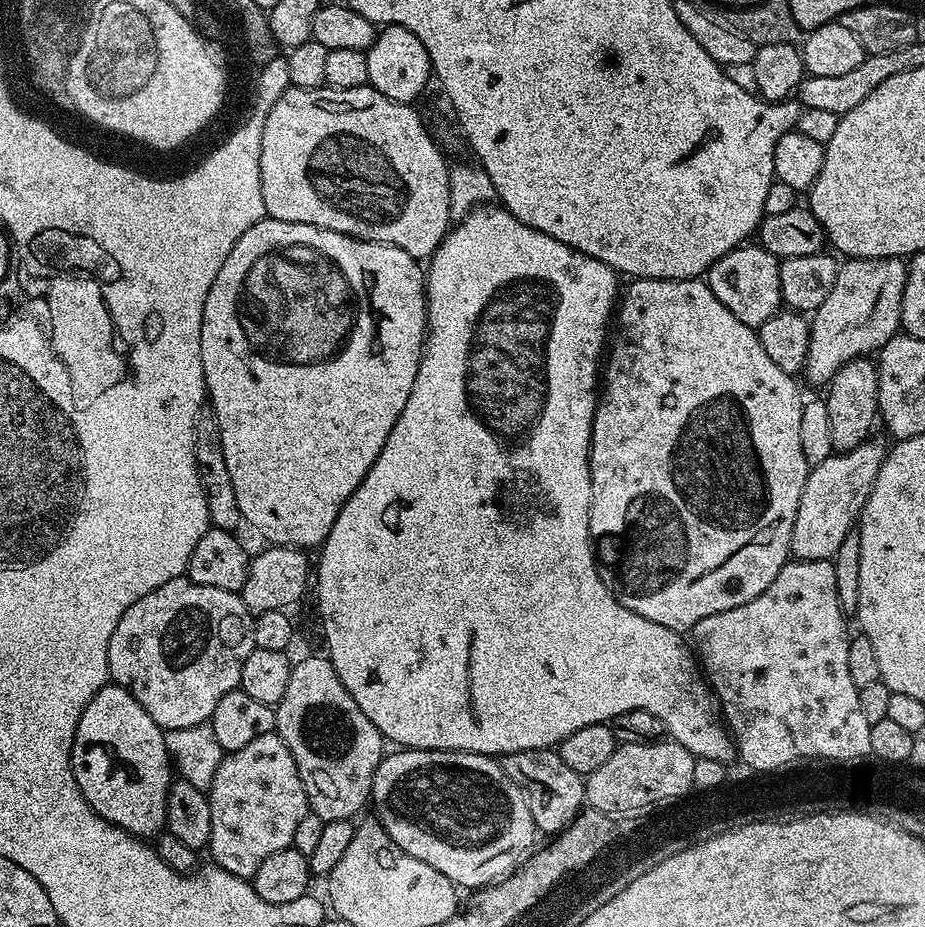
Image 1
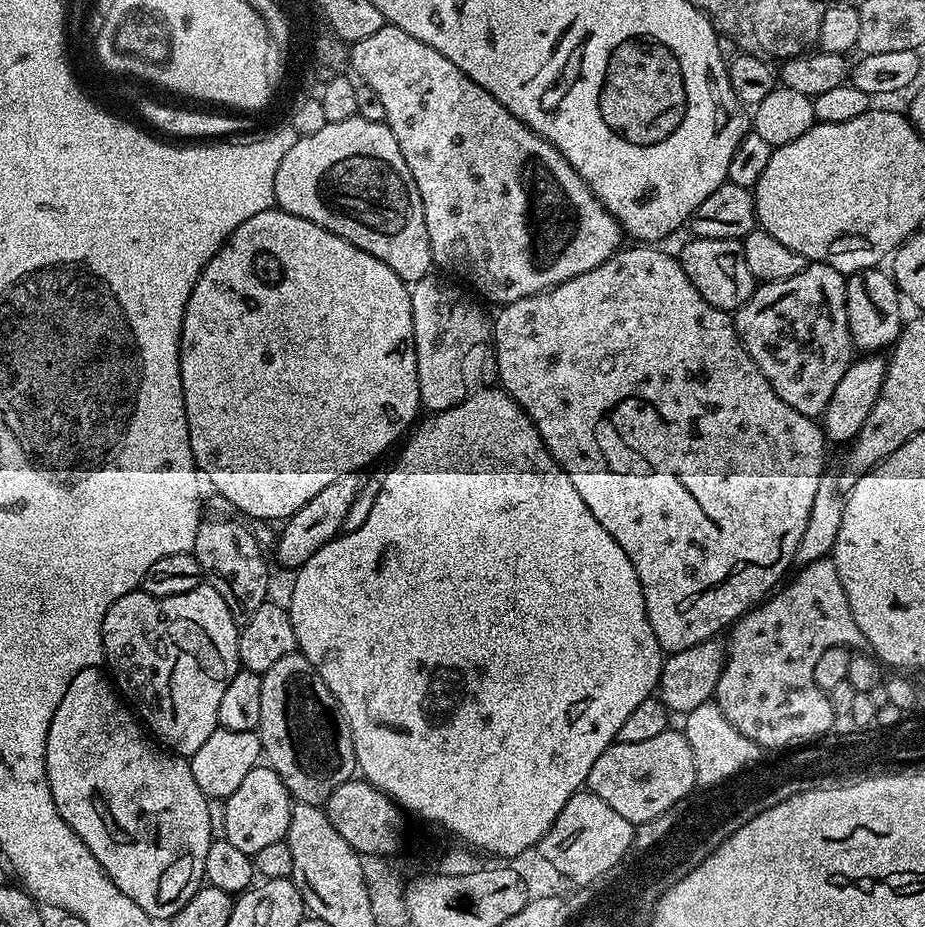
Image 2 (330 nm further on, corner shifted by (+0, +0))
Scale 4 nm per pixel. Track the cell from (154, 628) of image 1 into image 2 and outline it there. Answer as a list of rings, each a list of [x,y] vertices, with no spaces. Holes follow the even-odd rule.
[[[201,582],[194,590],[186,590],[186,594],[174,594],[173,596],[151,596],[143,590],[126,594],[122,598],[118,598],[118,602],[114,602],[114,606],[110,606],[110,610],[106,610],[102,622],[102,642],[104,643],[104,659],[107,667],[112,667],[111,679],[114,681],[115,687],[122,693],[123,699],[134,709],[135,715],[142,721],[143,727],[165,749],[171,750],[178,756],[192,757],[198,750],[198,746],[202,746],[202,742],[206,742],[206,738],[210,738],[210,734],[214,734],[214,730],[218,727],[218,705],[222,702],[222,693],[226,691],[226,686],[230,686],[230,678],[234,678],[234,674],[241,671],[242,668],[240,628],[232,617],[230,606],[226,606],[226,602],[222,602],[222,594],[218,594],[218,590],[214,590],[206,582]]]

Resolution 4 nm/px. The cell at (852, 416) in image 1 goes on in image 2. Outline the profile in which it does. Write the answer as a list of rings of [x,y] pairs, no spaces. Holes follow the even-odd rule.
[[[883,267],[867,268],[861,272],[853,272],[847,277],[846,322],[852,347],[857,353],[880,354],[891,349],[900,336],[900,329],[906,323],[906,316],[900,313],[900,304],[902,305],[900,289]]]

